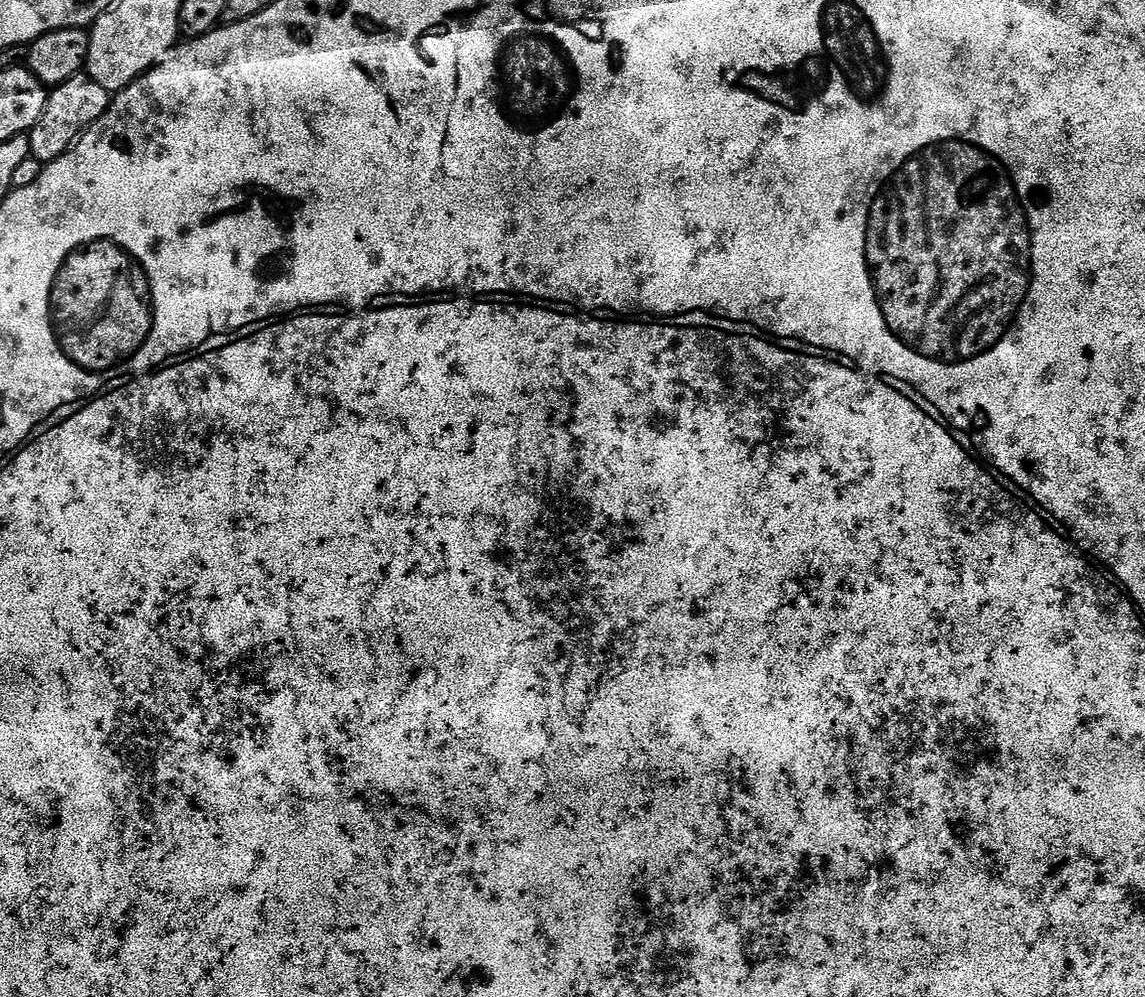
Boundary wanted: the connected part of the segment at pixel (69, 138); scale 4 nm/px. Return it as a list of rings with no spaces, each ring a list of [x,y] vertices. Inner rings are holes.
[[[87,74],[75,76],[55,85],[49,91],[42,118],[38,118],[31,132],[27,133],[31,159],[40,161],[41,165],[58,159],[83,136],[91,124],[98,122],[98,118],[106,114],[109,103],[110,93],[102,86],[98,86],[98,82],[94,82],[94,78],[90,78]]]

